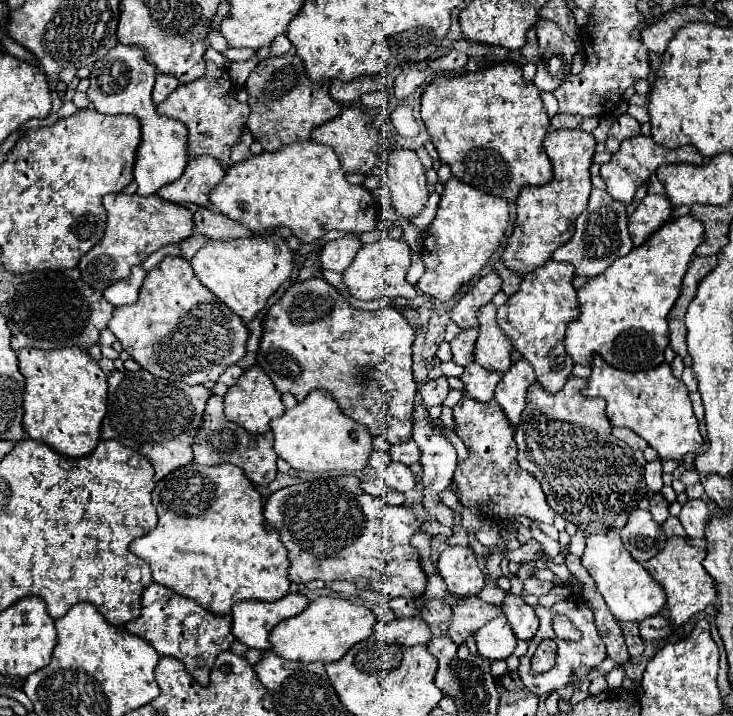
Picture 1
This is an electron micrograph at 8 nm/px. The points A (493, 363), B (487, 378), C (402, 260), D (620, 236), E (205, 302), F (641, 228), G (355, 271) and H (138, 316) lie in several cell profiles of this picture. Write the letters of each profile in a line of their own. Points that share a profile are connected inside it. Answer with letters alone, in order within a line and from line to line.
A
B
C G
D
E H
F

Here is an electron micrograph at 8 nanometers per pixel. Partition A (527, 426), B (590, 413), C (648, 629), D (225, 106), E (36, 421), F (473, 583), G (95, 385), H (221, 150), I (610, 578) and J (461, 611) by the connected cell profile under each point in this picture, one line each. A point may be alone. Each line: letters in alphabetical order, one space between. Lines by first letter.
A B
C
D H
E G
F
I
J

